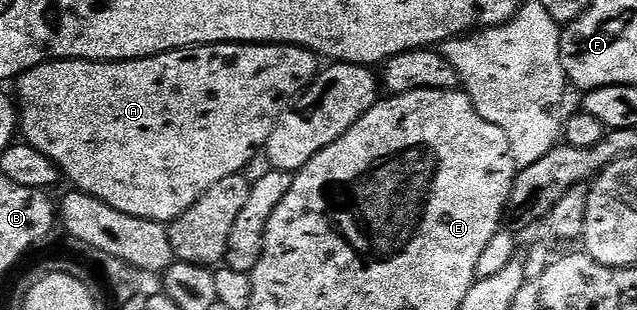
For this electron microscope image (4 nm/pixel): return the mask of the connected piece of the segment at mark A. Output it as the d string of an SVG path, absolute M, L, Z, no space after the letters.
M197 44L195 48L177 48L171 52L162 52L159 56L146 56L142 60L117 62L49 59L45 64L23 72L17 81L16 111L20 117L20 136L25 143L31 144L33 148L40 150L40 154L49 158L57 166L59 173L74 183L71 185L77 191L87 192L92 198L124 214L169 225L170 221L184 214L184 210L193 206L208 190L212 190L216 182L247 171L245 168L253 162L254 155L257 152L259 155L265 149L282 113L309 88L319 71L319 57L309 48L295 44Z

